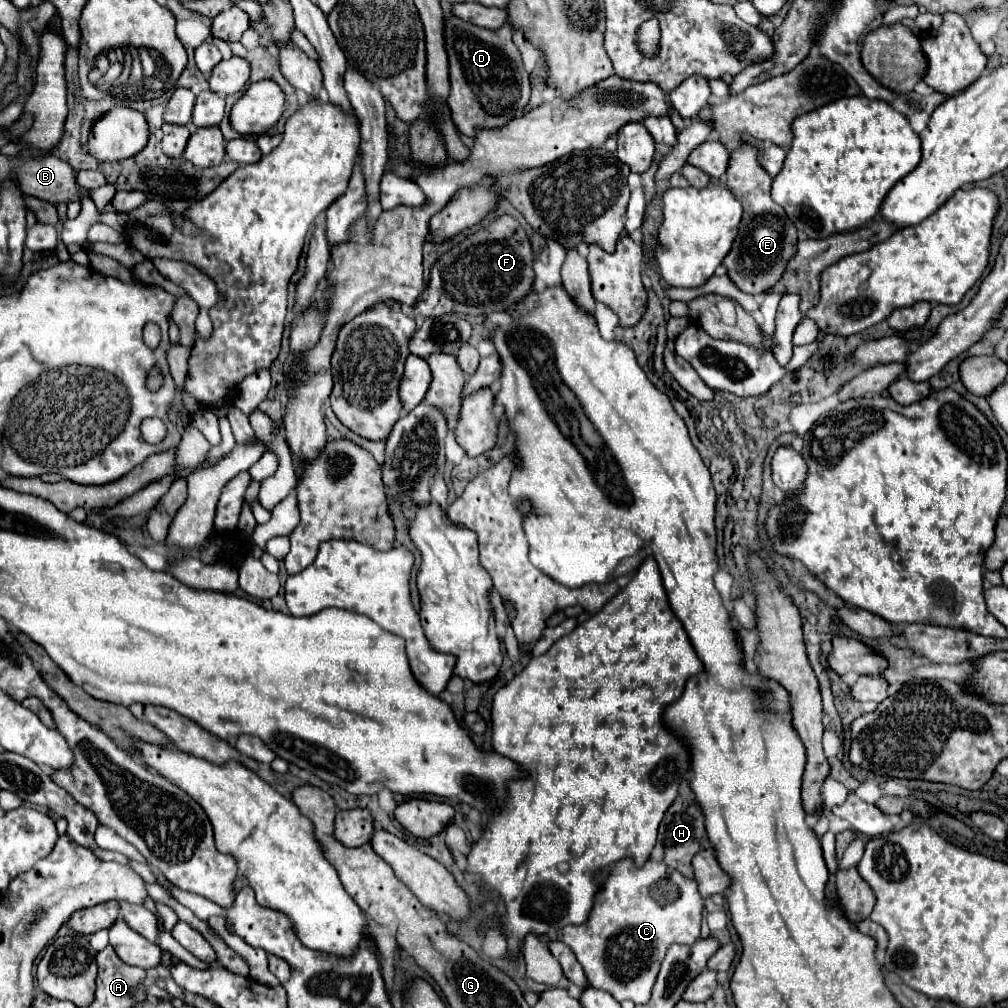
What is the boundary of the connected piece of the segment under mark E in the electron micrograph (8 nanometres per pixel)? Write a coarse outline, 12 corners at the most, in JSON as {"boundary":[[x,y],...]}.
{"boundary":[[759,150],[731,152],[745,212],[723,264],[747,294],[775,286],[797,230],[771,198]]}

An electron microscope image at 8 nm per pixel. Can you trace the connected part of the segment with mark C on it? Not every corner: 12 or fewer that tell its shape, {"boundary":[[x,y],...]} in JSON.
{"boundary":[[609,868],[561,928],[593,988],[647,1004],[669,946],[699,938],[695,880]]}

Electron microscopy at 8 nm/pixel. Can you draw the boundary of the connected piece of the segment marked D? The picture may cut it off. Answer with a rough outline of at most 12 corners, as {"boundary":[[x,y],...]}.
{"boundary":[[443,16],[459,132],[499,128],[529,102],[509,24]]}

